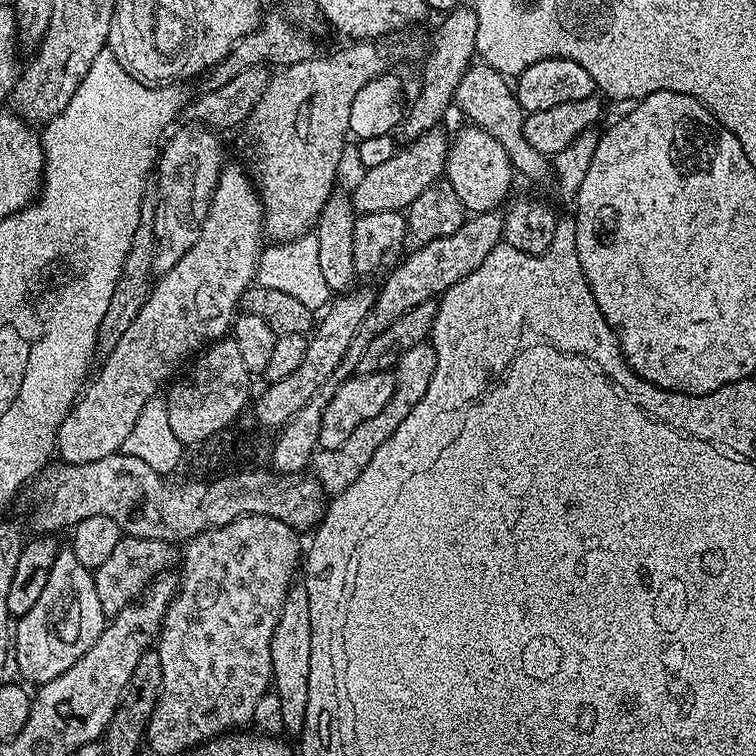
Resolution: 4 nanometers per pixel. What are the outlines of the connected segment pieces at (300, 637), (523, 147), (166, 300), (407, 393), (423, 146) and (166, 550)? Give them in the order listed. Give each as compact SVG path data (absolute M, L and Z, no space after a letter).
M293 583L286 594L286 602L282 602L282 614L278 618L278 626L274 626L274 634L270 637L270 666L272 667L271 687L278 694L278 702L282 702L282 722L288 734L298 734L304 729L306 718L306 702L310 702L310 598L306 594L303 583Z
M474 62L462 74L456 90L455 107L461 108L469 116L471 123L477 128L484 128L506 150L510 158L513 169L520 172L528 180L540 180L550 172L549 157L543 156L538 150L530 146L524 137L524 117L526 115L523 108L516 100L515 91L510 87L509 81L498 70L494 70L487 62Z
M225 167L216 183L212 205L208 208L208 217L204 219L198 242L190 246L190 250L178 258L178 262L174 262L169 272L163 273L151 285L148 300L134 322L127 328L126 334L118 338L118 346L114 346L110 355L103 357L104 365L101 366L100 373L97 376L95 373L87 381L70 414L66 414L56 435L56 452L61 461L69 464L94 462L121 451L126 438L130 438L130 430L134 430L134 422L138 422L138 414L142 414L142 406L161 395L165 385L177 375L176 367L184 359L187 361L195 357L208 345L229 335L240 308L240 299L256 280L262 251L260 239L263 241L265 236L264 204L253 177L249 173L247 176L240 168Z
M431 343L410 346L410 350L402 354L394 372L396 389L390 402L386 402L386 406L382 406L382 410L374 418L370 418L370 422L362 422L362 426L358 426L358 430L354 430L354 434L350 434L350 438L346 438L346 442L342 442L338 450L317 451L314 457L314 475L325 493L335 494L346 490L346 486L350 486L350 482L354 482L354 478L358 478L358 474L366 470L370 458L374 458L374 452L382 446L382 442L386 442L386 438L390 438L390 434L394 434L394 430L398 430L398 426L402 426L402 422L406 422L406 414L410 414L413 406L424 397L435 369L436 352Z
M440 130L423 132L417 140L411 141L408 148L396 150L386 162L365 171L362 182L351 189L352 205L357 213L399 212L408 209L430 185L444 176L444 167L448 161L449 137L444 137Z
M121 535L118 546L114 546L114 550L110 553L110 558L106 558L106 562L102 562L102 566L98 566L94 570L98 602L102 602L105 617L114 617L127 604L137 603L140 597L143 596L144 591L148 589L148 585L157 576L167 573L171 569L168 567L175 560L177 563L177 545L167 544L165 540L151 540L150 538Z

